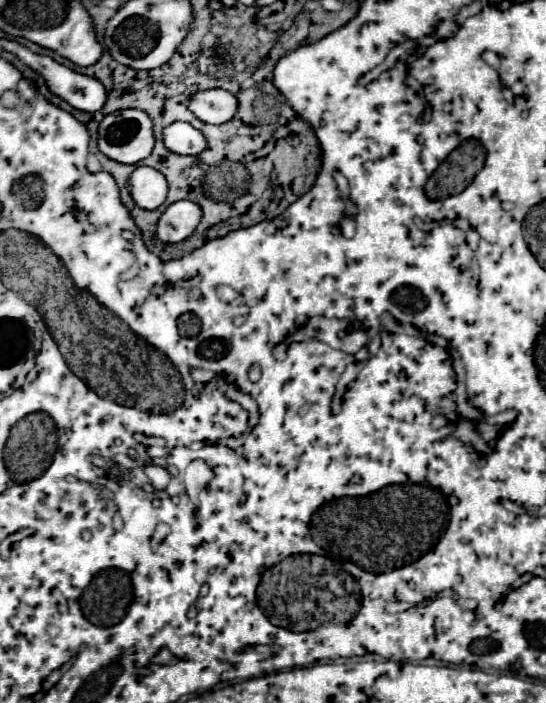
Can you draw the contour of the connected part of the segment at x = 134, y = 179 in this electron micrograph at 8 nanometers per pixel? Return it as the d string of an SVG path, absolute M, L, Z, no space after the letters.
M138 166L128 178L128 192L136 206L144 210L156 210L166 198L168 184L158 170L152 170L150 166Z

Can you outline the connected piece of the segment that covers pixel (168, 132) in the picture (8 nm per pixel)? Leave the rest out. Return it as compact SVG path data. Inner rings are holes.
M186 122L170 124L162 134L162 142L174 154L200 154L206 148L204 136Z

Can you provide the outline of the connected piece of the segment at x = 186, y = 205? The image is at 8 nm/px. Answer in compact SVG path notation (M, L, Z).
M188 200L174 202L160 216L156 226L156 238L162 244L176 244L186 240L200 222L200 206Z

